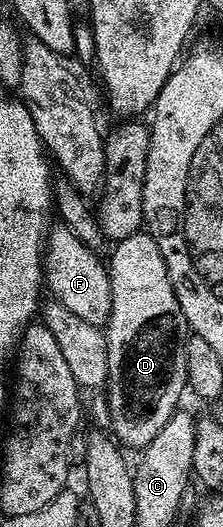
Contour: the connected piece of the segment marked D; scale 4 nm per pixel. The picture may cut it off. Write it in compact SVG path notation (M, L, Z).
M138 231L129 238L112 246L113 254L107 257L109 282L111 283L111 311L104 326L107 343L107 384L104 386L110 407L110 430L122 446L130 445L140 451L163 431L163 423L178 412L181 396L187 393L187 363L185 362L185 339L187 326L185 316L175 299L175 291L167 275L167 263L147 231Z

